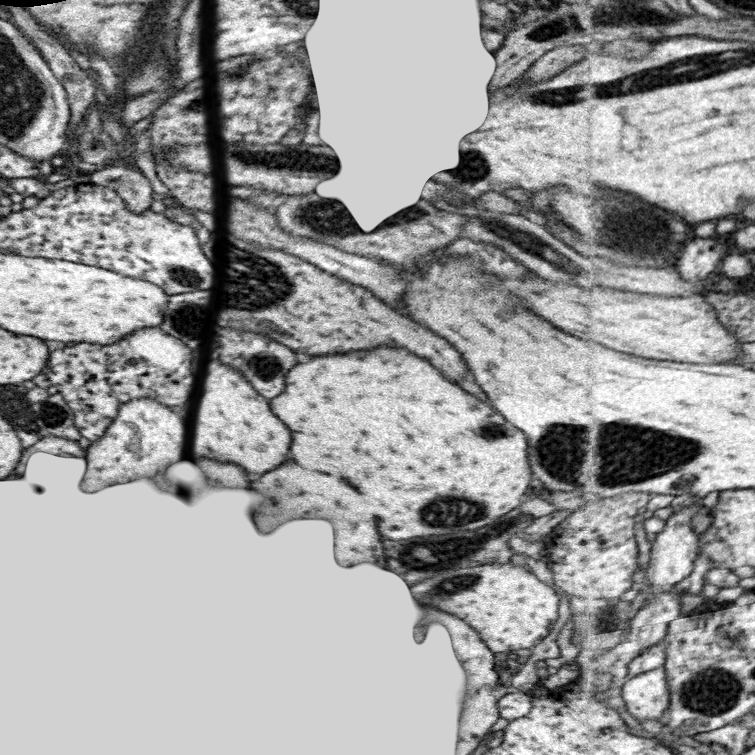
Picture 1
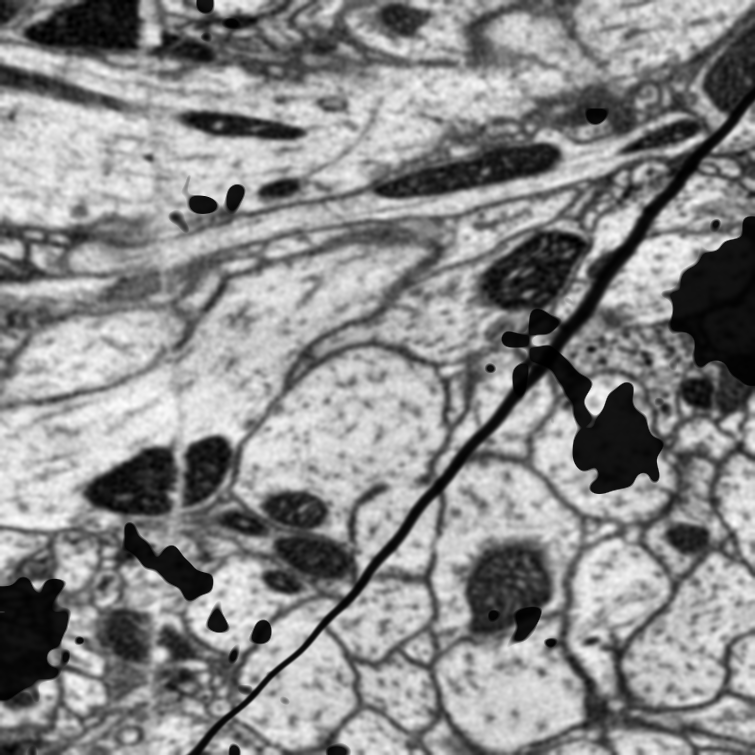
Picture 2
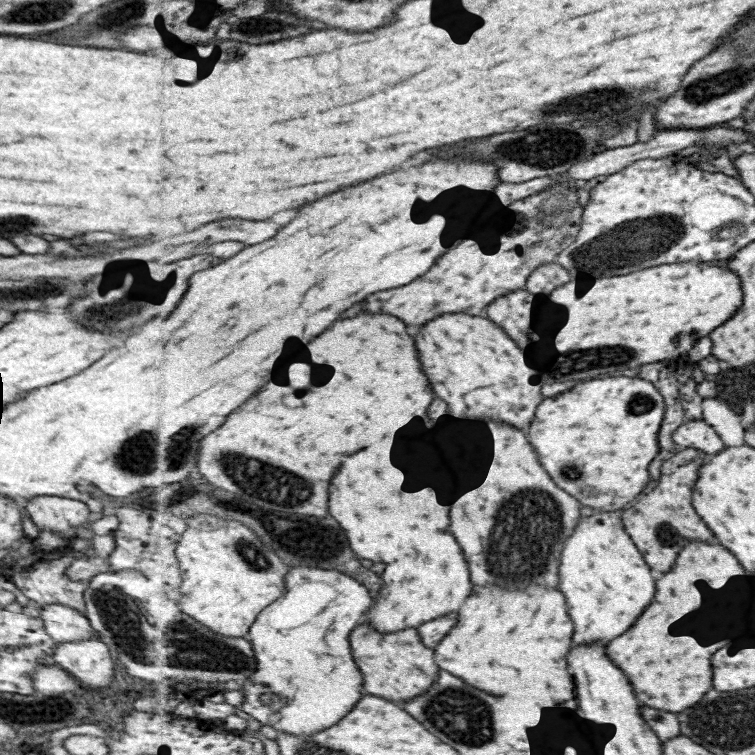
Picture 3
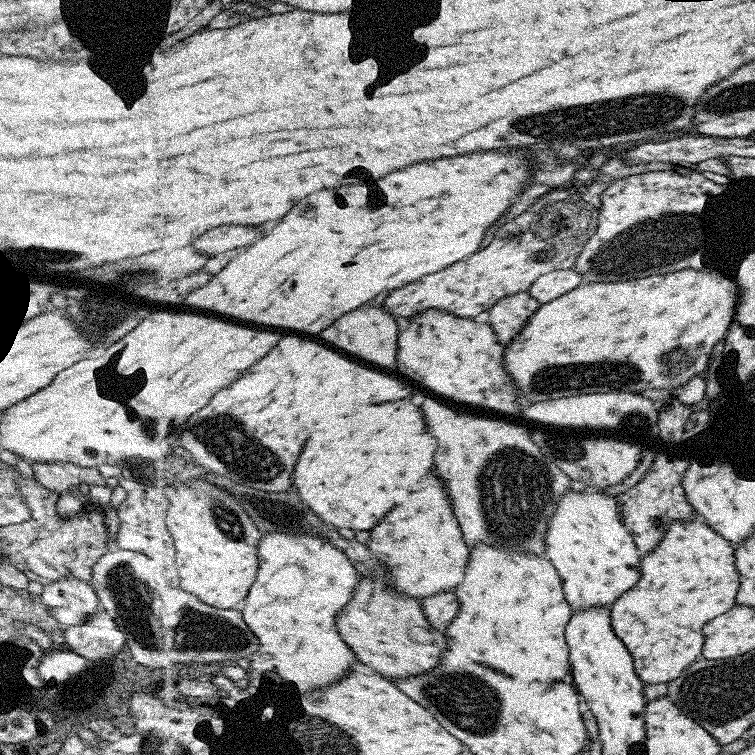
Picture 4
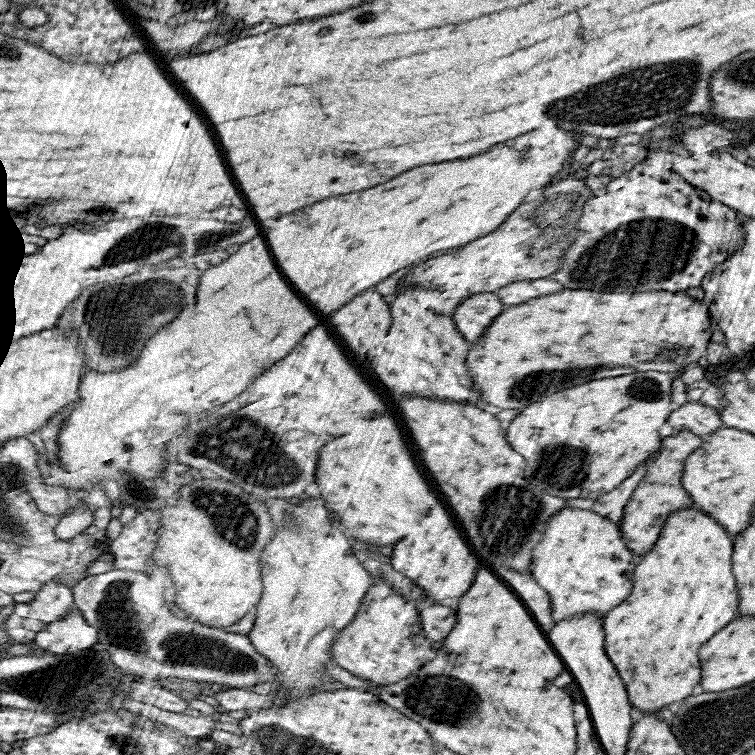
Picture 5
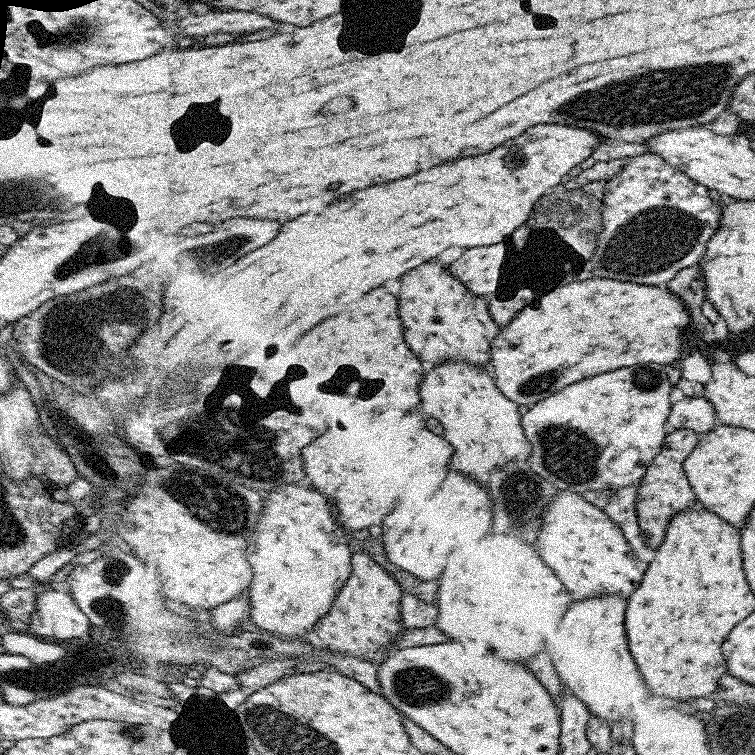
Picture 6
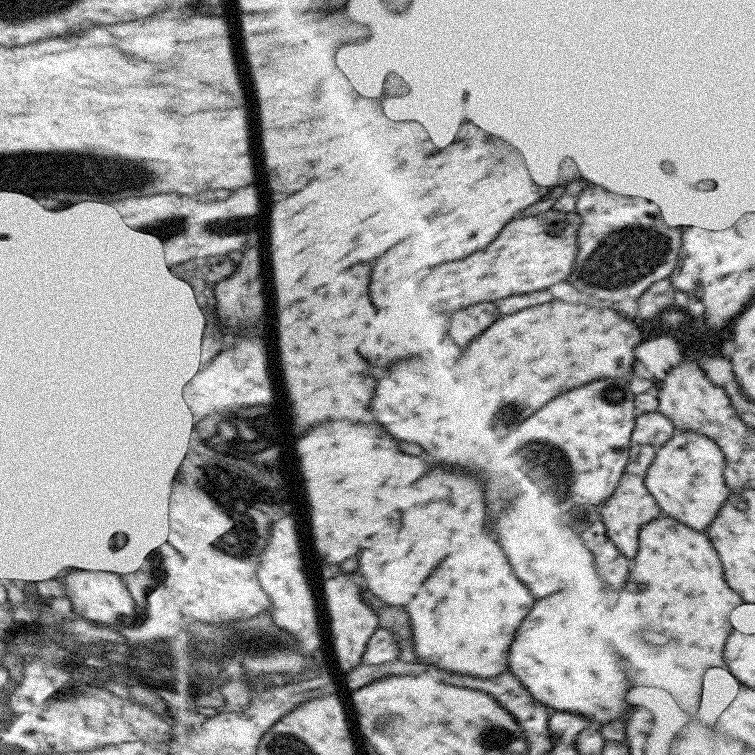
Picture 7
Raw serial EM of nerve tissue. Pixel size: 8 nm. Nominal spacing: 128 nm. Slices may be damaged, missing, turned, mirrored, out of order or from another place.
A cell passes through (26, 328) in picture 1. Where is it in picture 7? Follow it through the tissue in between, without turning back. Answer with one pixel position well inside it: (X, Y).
(542, 352)

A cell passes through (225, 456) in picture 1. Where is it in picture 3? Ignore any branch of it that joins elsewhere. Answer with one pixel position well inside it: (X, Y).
(471, 365)

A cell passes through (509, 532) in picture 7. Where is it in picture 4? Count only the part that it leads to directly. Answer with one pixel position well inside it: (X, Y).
(595, 558)

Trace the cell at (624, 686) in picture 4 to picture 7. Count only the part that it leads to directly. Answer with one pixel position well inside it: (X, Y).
(556, 652)

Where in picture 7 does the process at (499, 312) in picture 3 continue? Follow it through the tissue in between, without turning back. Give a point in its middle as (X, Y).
(467, 324)

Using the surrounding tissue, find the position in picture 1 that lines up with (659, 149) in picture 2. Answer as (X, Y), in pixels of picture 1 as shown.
(105, 153)

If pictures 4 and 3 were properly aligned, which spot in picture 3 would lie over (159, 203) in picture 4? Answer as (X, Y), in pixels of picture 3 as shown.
(160, 189)

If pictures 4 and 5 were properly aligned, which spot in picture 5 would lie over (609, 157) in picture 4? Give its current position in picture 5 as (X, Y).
(615, 145)

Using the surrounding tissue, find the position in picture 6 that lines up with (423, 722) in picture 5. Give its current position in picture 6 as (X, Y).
(412, 713)

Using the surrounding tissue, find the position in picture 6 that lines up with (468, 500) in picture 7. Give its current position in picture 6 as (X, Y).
(488, 481)

